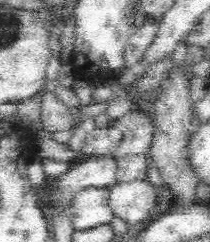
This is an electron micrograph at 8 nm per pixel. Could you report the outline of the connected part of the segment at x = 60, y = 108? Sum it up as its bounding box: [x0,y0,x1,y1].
[40,91,75,133]

